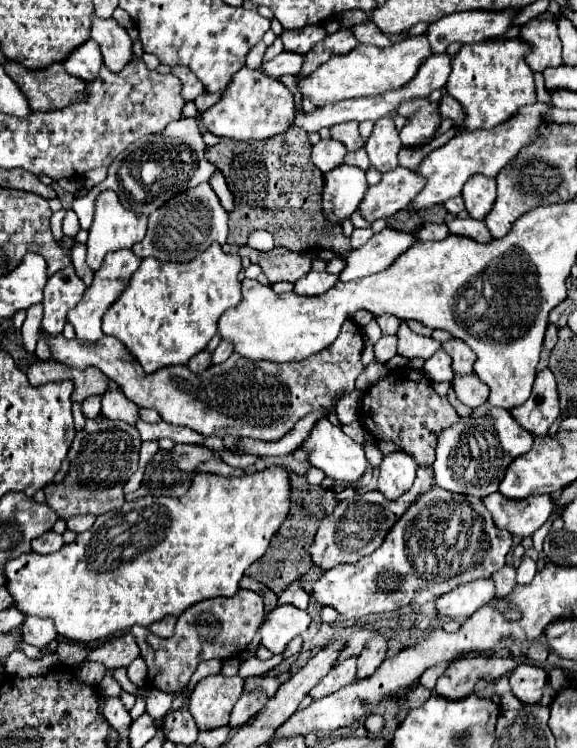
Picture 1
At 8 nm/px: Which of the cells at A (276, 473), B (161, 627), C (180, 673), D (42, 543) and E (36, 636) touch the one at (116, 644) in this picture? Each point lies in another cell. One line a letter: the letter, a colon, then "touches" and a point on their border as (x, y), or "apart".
A: touches (110, 638)
B: apart
C: touches (136, 641)
D: apart
E: apart

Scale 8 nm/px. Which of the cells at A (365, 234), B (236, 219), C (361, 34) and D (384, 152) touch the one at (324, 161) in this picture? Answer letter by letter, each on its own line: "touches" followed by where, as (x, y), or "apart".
A: apart
B: touches (313, 162)
C: apart
D: apart

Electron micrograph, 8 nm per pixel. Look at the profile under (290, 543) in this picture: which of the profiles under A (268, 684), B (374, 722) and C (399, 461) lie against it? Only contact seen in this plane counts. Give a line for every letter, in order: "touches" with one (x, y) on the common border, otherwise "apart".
A: apart
B: apart
C: apart

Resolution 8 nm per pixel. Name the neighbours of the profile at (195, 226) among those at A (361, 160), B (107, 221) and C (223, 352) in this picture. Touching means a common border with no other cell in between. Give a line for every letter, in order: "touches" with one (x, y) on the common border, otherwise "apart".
A: apart
B: touches (144, 235)
C: apart

